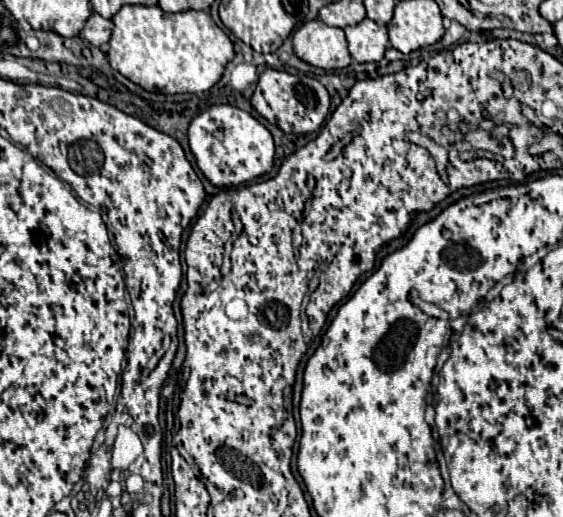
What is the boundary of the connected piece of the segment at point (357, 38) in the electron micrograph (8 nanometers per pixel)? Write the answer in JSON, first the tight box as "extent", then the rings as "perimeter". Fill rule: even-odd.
{"extent":[343,19,387,63],"perimeter":[[[363,19],[357,25],[349,25],[343,29],[349,43],[349,53],[359,63],[381,61],[387,49],[387,27],[377,25],[371,19]]]}

